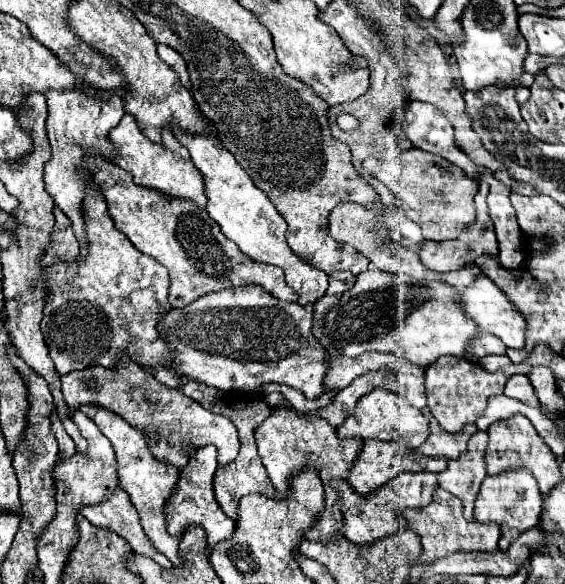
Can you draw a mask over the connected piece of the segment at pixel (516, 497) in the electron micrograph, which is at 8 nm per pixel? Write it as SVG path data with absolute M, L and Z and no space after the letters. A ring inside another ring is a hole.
M504 471L504 475L486 477L480 493L474 503L474 517L480 523L498 523L502 529L500 537L500 549L506 551L506 547L528 529L536 527L540 523L540 511L542 511L542 499L536 485L536 479L528 475L528 471Z

